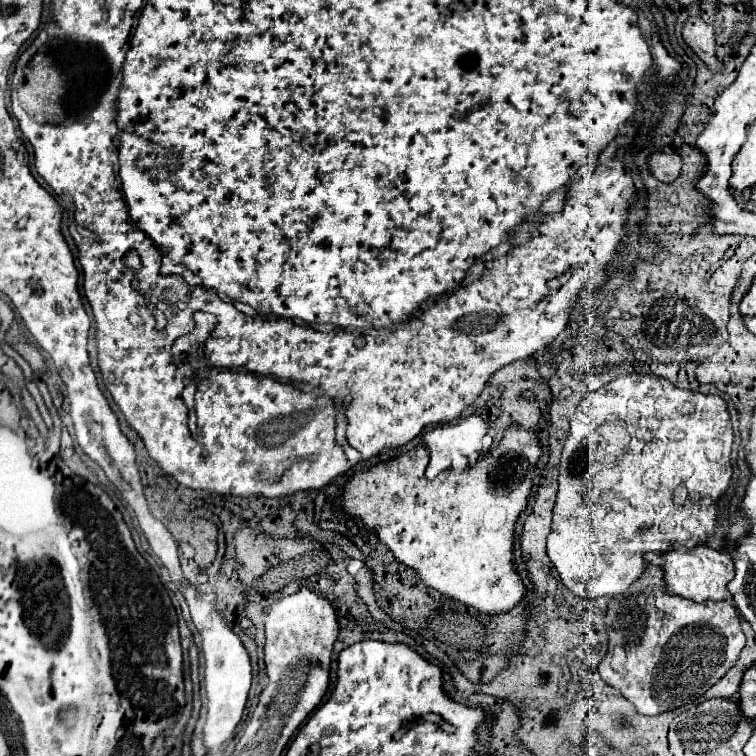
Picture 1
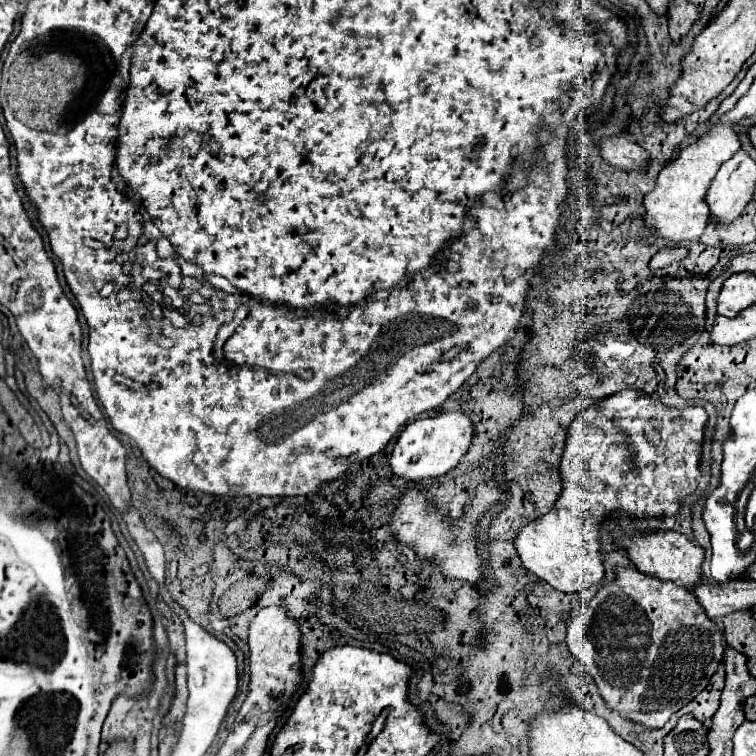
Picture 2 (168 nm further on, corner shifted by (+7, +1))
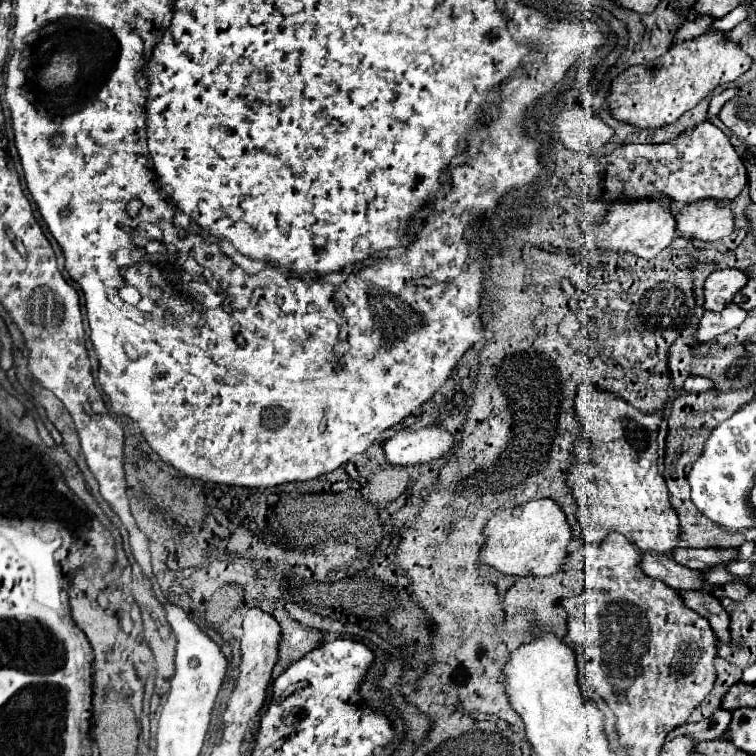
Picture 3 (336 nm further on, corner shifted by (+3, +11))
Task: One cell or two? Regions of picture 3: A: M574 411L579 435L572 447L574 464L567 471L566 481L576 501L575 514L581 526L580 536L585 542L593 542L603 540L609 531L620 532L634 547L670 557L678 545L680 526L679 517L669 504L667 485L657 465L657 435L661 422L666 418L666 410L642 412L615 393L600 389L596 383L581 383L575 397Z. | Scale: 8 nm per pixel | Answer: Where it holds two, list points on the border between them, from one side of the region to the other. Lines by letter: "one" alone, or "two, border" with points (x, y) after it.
A: one

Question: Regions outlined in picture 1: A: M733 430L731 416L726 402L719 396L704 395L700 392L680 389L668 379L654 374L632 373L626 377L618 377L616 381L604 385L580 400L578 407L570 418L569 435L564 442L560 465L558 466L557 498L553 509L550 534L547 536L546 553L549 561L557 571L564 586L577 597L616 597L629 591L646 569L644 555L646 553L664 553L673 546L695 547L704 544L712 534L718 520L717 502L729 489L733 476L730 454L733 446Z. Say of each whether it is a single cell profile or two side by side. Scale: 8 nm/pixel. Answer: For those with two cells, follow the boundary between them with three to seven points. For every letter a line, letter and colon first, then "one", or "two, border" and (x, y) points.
A: one

